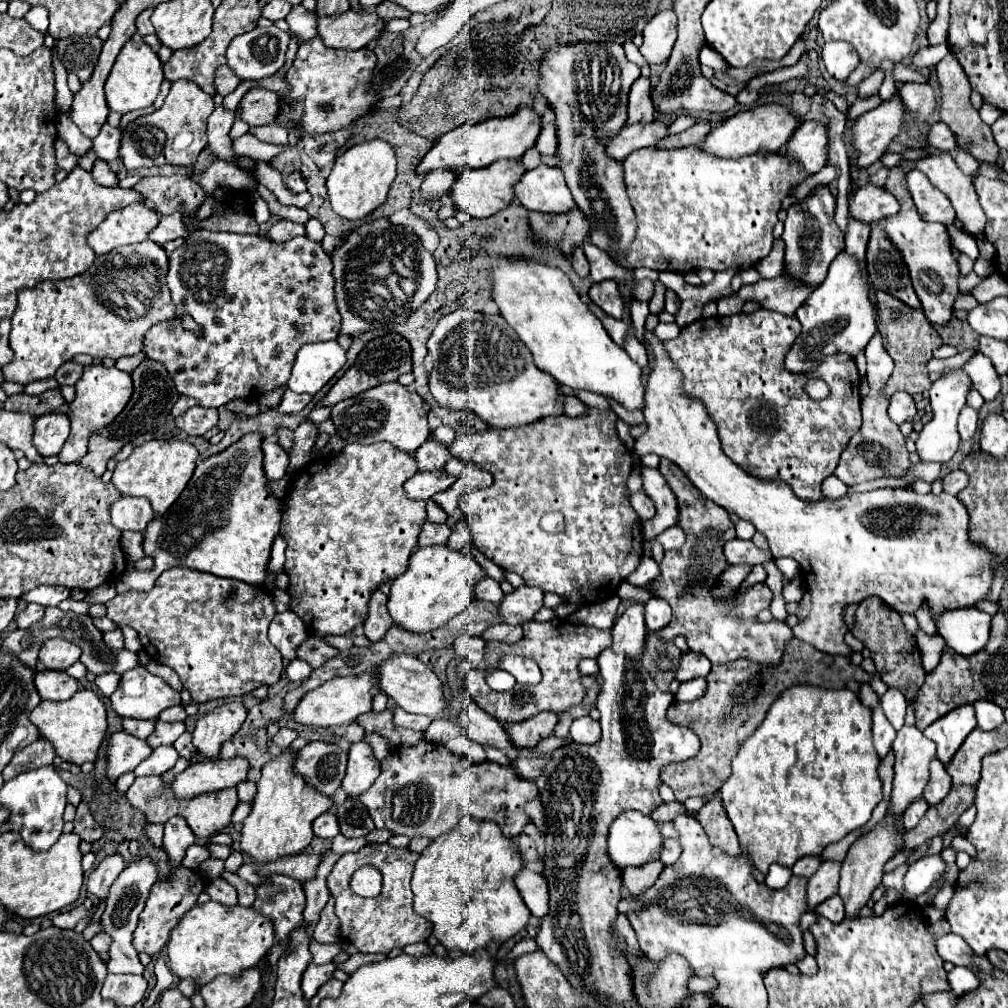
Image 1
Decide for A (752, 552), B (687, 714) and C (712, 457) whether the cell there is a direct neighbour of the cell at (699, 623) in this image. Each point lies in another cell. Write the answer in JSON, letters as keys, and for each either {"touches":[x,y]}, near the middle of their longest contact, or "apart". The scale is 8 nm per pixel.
{"A":{"touches":[723,548]},"B":{"touches":[755,660]},"C":{"touches":[694,484]}}

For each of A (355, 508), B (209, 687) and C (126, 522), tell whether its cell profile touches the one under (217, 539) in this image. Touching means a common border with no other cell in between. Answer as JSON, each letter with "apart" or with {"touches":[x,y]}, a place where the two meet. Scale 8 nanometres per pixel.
{"A":{"touches":[280,518]},"B":{"touches":[194,570]},"C":{"touches":[147,524]}}

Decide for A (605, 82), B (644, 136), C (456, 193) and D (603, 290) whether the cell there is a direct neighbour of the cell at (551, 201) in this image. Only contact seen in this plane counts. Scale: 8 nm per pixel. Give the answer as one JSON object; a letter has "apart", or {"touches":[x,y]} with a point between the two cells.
{"A":{"touches":[567,184]},"B":"apart","C":{"touches":[516,182]},"D":"apart"}

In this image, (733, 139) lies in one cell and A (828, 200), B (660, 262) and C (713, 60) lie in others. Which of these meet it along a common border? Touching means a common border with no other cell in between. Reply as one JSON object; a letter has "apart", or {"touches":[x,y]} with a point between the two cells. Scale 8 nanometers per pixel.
{"A":"apart","B":{"touches":[736,158]},"C":"apart"}

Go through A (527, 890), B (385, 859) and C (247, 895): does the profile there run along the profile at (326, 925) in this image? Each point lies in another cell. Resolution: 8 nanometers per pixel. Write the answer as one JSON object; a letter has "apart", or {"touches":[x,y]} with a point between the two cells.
{"A":"apart","B":{"touches":[336,915]},"C":"apart"}

